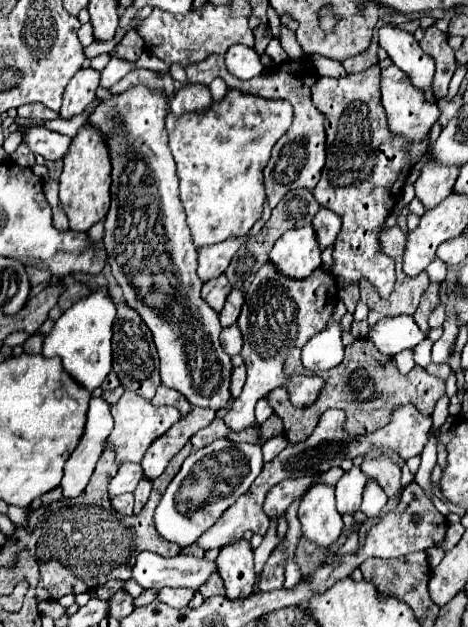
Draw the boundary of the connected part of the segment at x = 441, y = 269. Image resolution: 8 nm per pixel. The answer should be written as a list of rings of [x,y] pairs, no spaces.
[[[435,258],[425,271],[427,272],[430,281],[441,283],[446,277],[447,265],[441,259]]]

